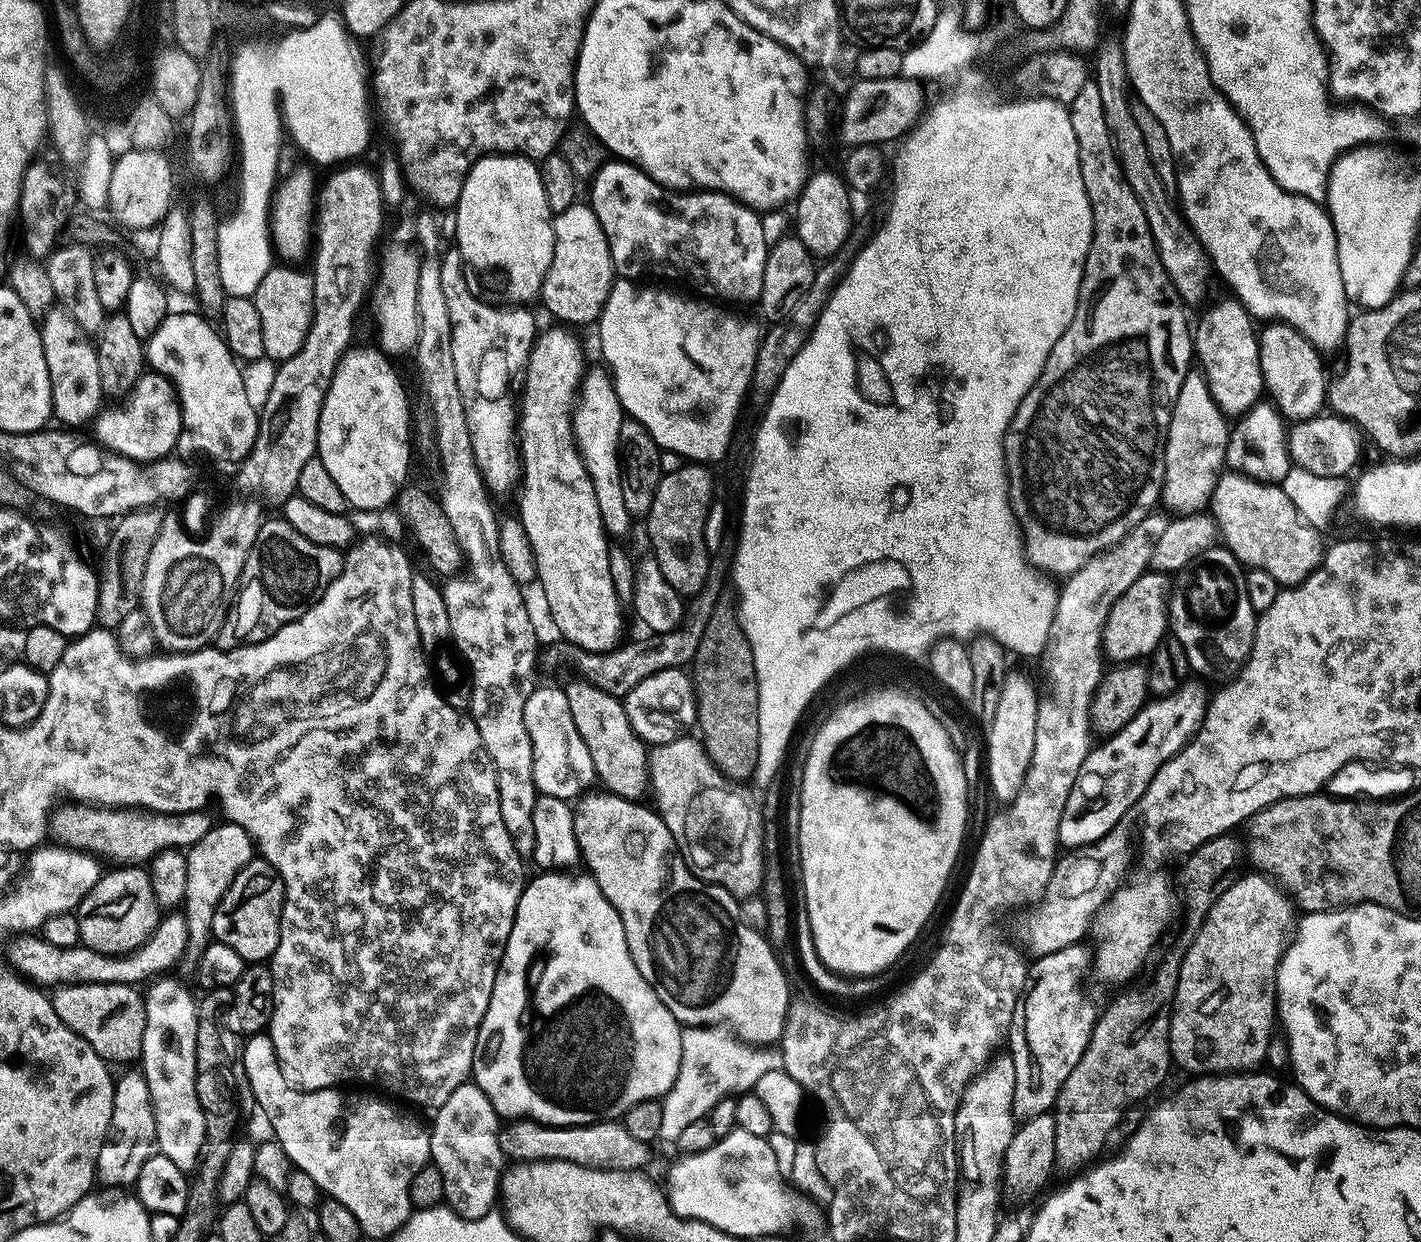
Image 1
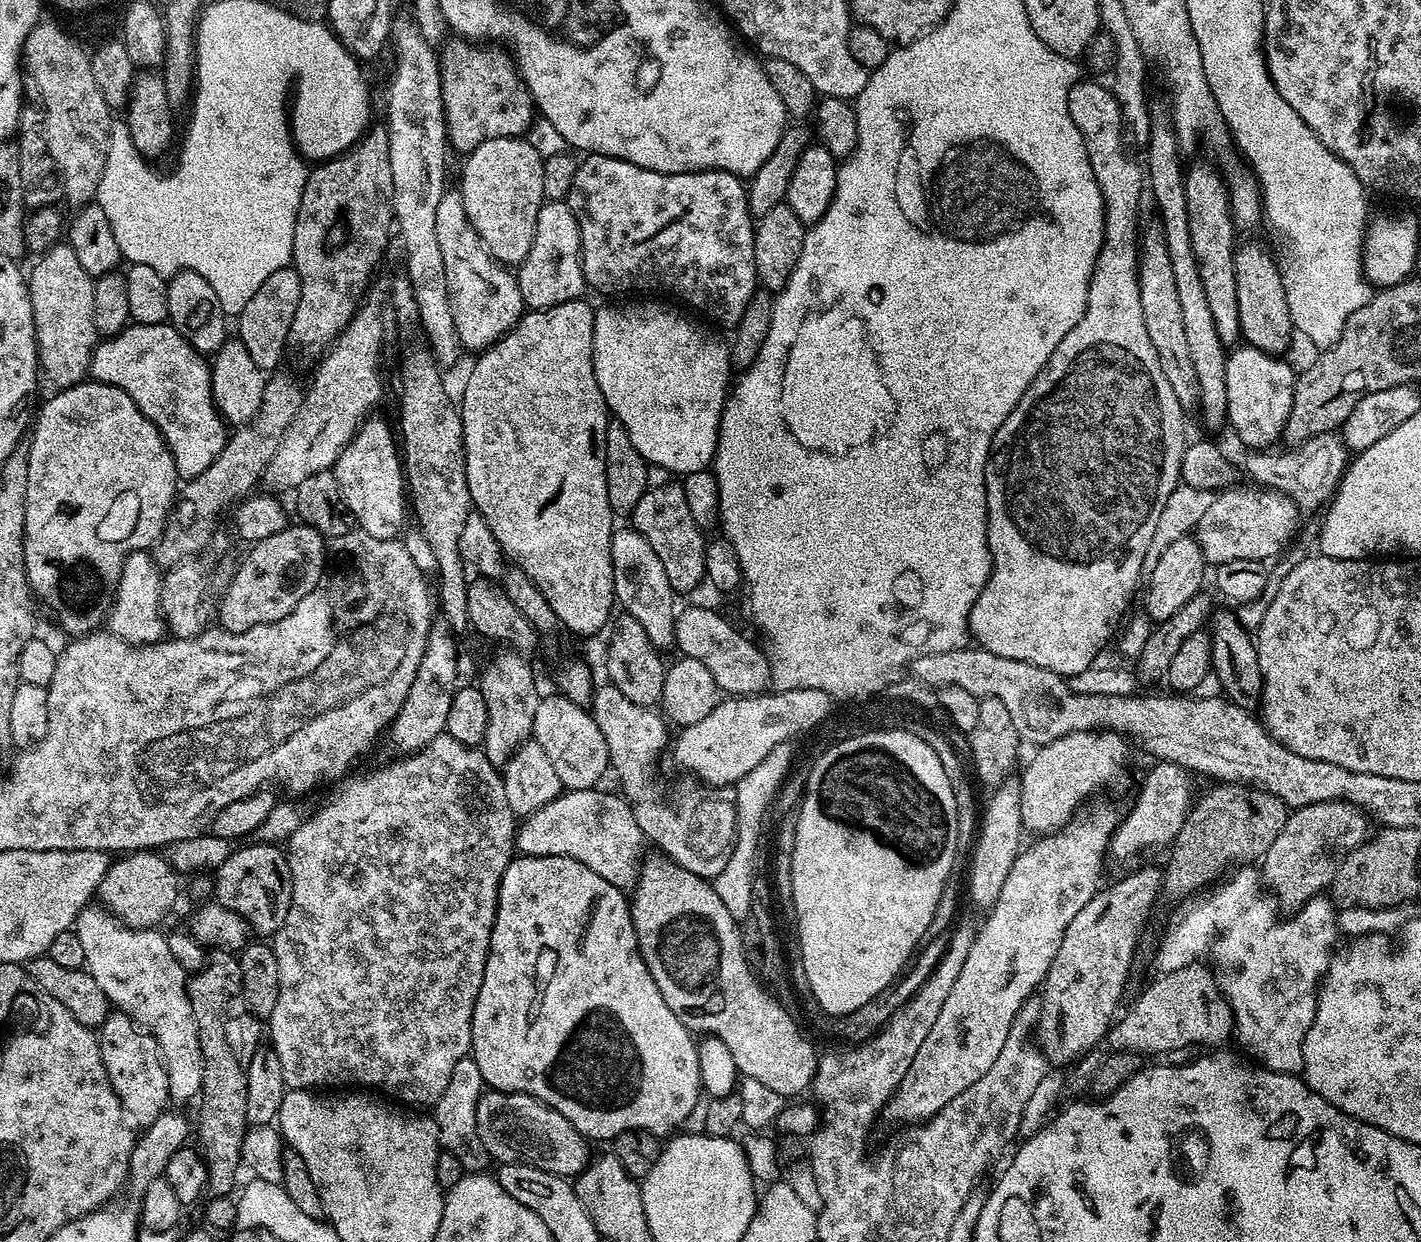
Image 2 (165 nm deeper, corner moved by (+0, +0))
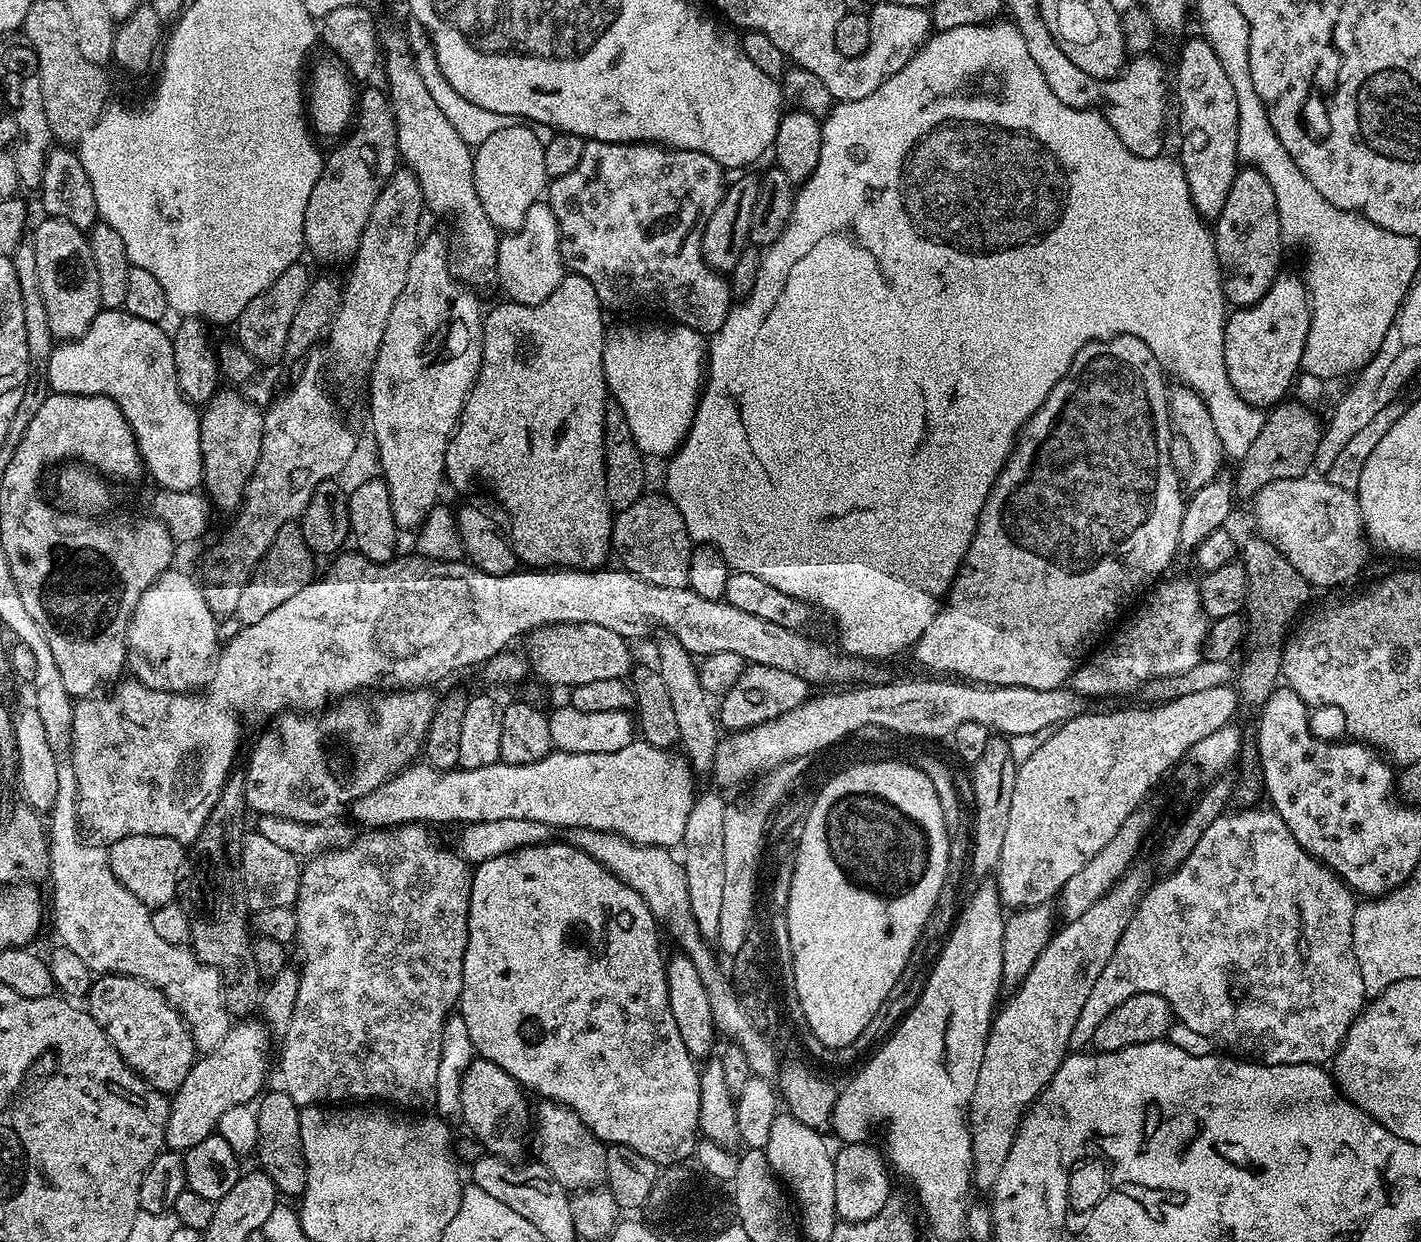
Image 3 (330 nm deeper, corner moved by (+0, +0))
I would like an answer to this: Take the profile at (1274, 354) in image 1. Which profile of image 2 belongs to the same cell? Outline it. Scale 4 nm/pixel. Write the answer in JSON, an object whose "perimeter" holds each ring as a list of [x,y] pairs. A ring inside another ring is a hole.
{"perimeter":[[[1260,244],[1237,247],[1234,262],[1238,282],[1238,316],[1243,343],[1250,348],[1261,348],[1263,352],[1284,354],[1292,344],[1294,329],[1290,318],[1290,306],[1286,302],[1286,286],[1282,268]]]}

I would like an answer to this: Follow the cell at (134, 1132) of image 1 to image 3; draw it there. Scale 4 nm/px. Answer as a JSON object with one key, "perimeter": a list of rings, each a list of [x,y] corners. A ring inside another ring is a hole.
{"perimeter":[[[100,974],[92,981],[92,989],[86,997],[86,1010],[104,1028],[110,1042],[118,1050],[118,1054],[132,1067],[137,1076],[142,1076],[151,1088],[165,1094],[175,1094],[178,1086],[186,1082],[186,1074],[190,1074],[193,1064],[198,1059],[198,1049],[188,1029],[188,1024],[180,1017],[180,1012],[164,996],[159,988],[133,976],[114,976]]]}

